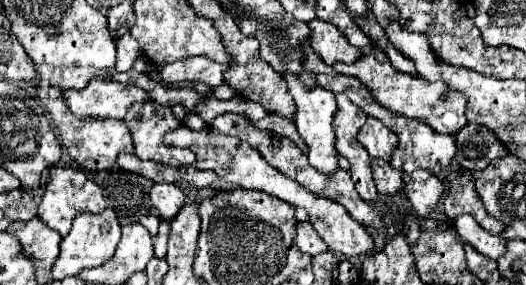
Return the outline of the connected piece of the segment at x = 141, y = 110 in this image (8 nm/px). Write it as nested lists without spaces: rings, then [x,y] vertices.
[[[135,102],[125,120],[123,120],[133,136],[133,146],[135,146],[135,154],[141,160],[155,160],[161,164],[169,164],[169,166],[189,166],[195,162],[195,152],[189,148],[177,148],[177,146],[167,146],[163,144],[163,138],[167,132],[177,130],[179,126],[183,126],[183,122],[179,122],[175,118],[175,114],[169,108],[157,106],[157,102]]]

